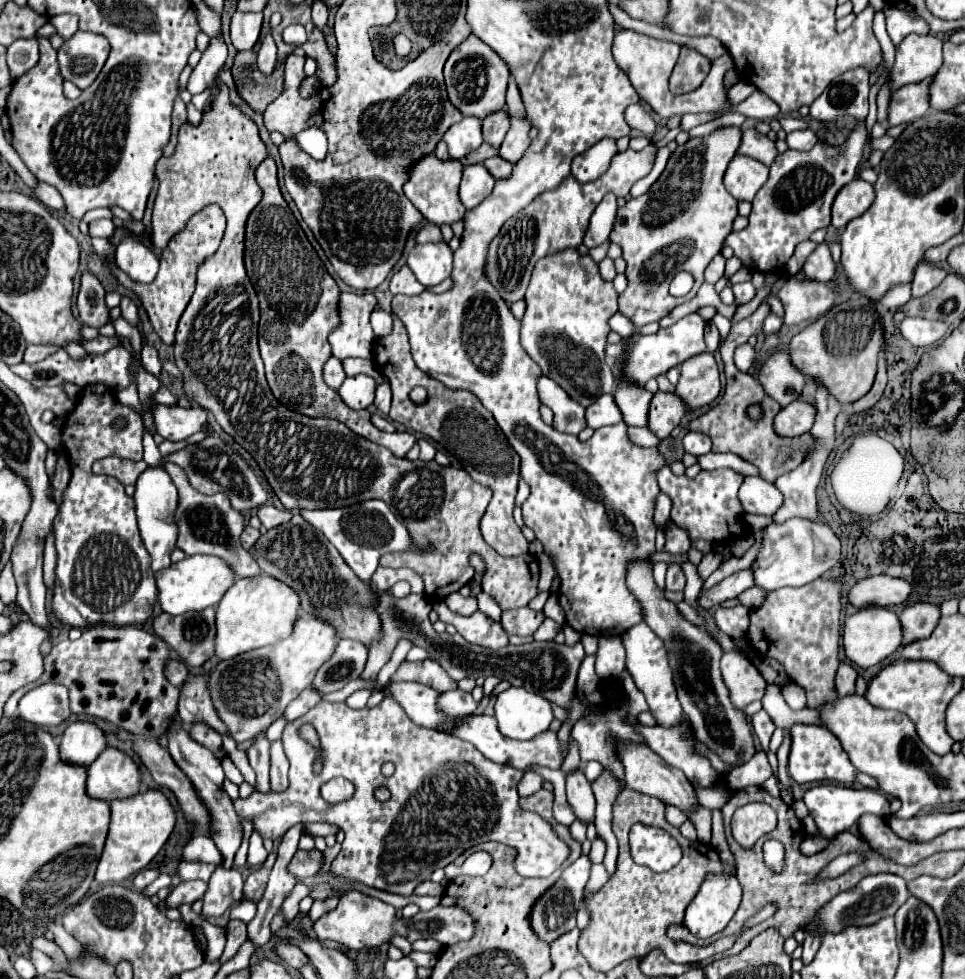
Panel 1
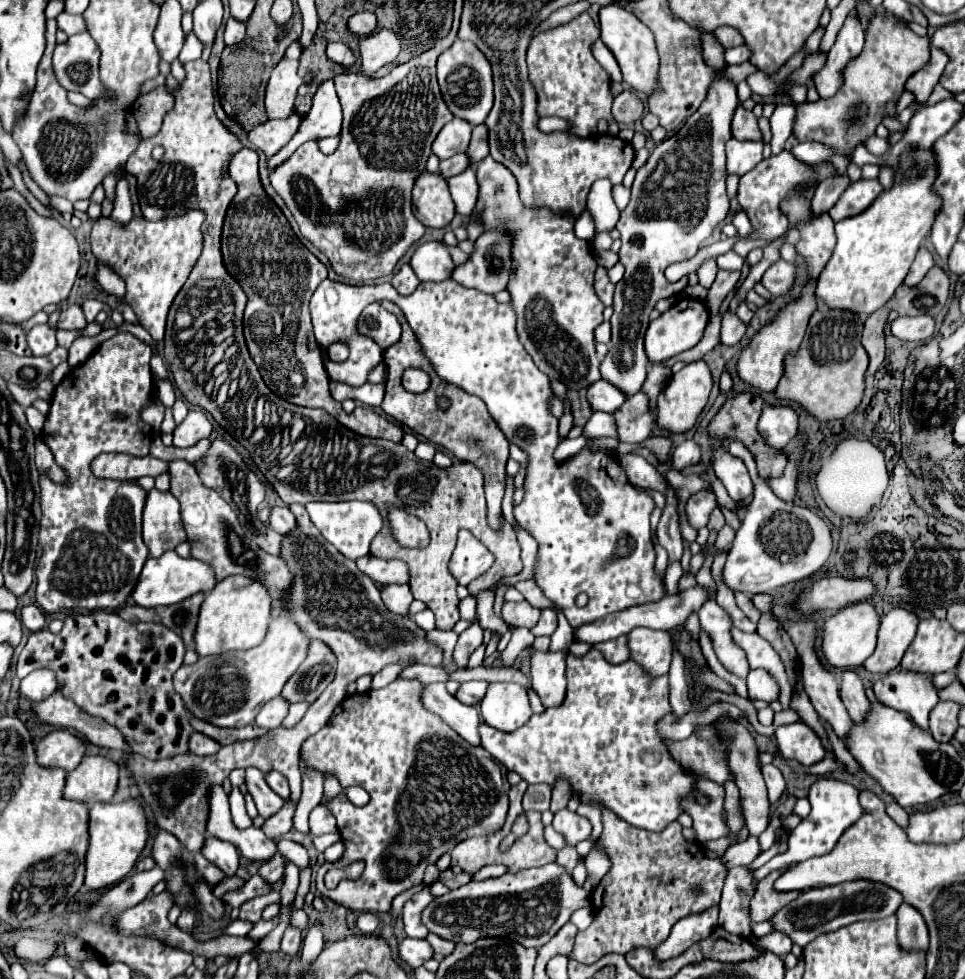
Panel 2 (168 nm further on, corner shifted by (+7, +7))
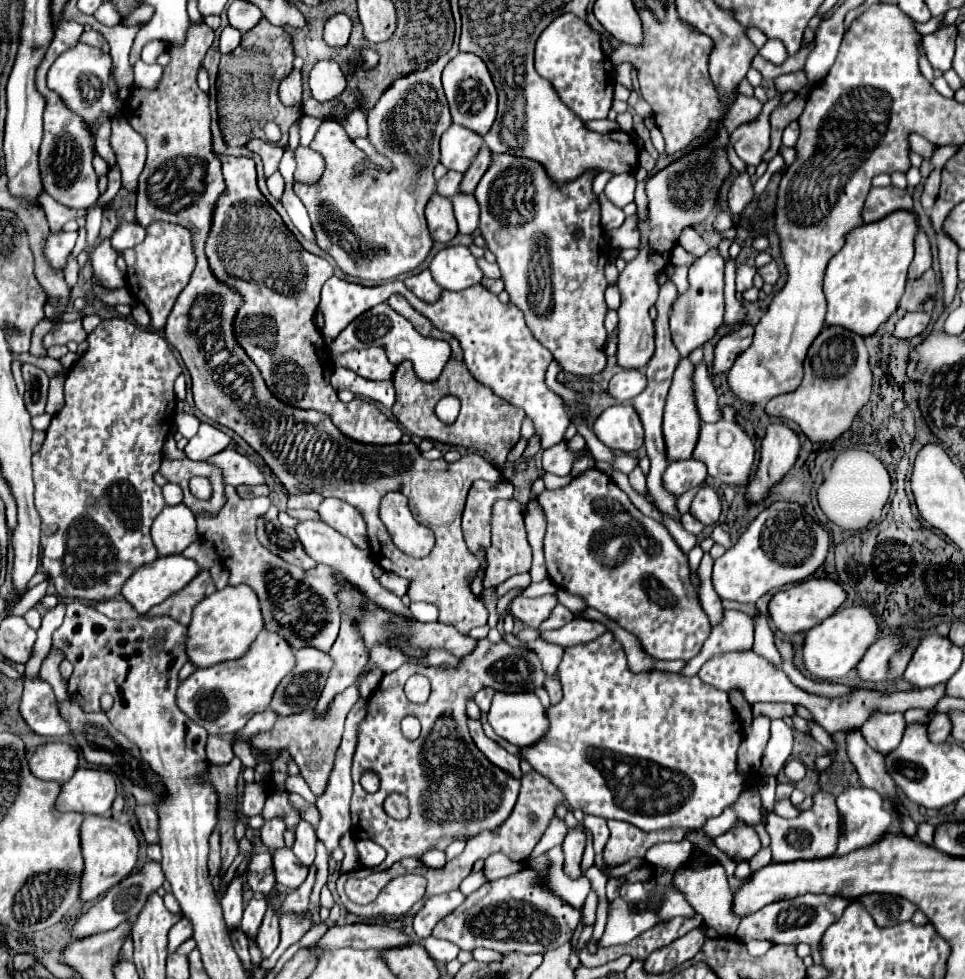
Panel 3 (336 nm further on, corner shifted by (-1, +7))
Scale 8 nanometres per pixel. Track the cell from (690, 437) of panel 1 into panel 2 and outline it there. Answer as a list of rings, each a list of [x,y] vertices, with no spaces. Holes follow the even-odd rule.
[[[687,440],[683,444],[679,444],[673,452],[671,452],[671,458],[669,458],[669,466],[677,472],[681,472],[683,468],[687,466],[695,466],[699,464],[701,460],[701,448],[697,442],[693,440]]]

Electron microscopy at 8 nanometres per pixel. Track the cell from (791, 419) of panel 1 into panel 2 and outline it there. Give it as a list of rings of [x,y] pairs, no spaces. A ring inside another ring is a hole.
[[[765,406],[757,428],[765,444],[775,450],[785,450],[797,434],[797,418],[797,412],[789,406]]]

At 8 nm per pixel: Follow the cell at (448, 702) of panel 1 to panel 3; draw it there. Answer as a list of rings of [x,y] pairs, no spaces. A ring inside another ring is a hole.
[[[481,688],[481,690],[477,692],[477,696],[475,696],[475,702],[477,702],[477,706],[481,708],[481,712],[483,712],[483,714],[489,710],[493,694],[495,694],[495,690],[493,690],[493,688]]]

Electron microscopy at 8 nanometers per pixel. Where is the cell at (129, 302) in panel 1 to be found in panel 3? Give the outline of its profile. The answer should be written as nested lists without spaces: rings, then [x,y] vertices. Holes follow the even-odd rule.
[[[113,318],[103,320],[91,334],[89,334],[89,348],[87,352],[71,366],[71,370],[65,376],[65,406],[53,416],[47,438],[43,442],[41,452],[33,454],[33,480],[35,480],[35,508],[41,516],[41,566],[49,574],[49,580],[55,584],[57,596],[63,600],[85,600],[85,602],[105,602],[121,594],[121,588],[129,580],[129,576],[135,572],[135,568],[153,562],[157,558],[155,544],[151,540],[149,528],[157,514],[163,510],[165,500],[161,494],[161,488],[153,482],[153,474],[159,470],[159,464],[163,460],[163,442],[173,426],[175,418],[175,392],[173,382],[181,374],[181,366],[175,358],[175,354],[169,350],[165,338],[159,332],[153,330],[141,330],[133,324],[129,324],[125,318]]]

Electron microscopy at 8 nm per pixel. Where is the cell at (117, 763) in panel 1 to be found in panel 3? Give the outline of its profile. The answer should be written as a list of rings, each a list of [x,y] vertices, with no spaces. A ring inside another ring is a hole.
[[[79,768],[73,778],[61,786],[57,810],[107,816],[113,806],[115,794],[117,786],[109,770]]]

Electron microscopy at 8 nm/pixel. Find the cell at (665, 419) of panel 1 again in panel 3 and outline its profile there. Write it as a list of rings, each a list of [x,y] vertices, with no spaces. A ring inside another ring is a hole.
[[[629,404],[607,408],[593,424],[593,432],[611,450],[635,452],[643,446],[643,424]]]

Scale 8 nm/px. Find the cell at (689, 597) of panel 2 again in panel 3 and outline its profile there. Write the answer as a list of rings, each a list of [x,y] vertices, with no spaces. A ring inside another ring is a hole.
[[[573,618],[563,628],[557,628],[553,632],[543,632],[541,638],[567,648],[567,646],[577,646],[577,644],[587,644],[589,640],[597,640],[605,632],[609,632],[609,628],[603,622],[587,620],[587,618]]]

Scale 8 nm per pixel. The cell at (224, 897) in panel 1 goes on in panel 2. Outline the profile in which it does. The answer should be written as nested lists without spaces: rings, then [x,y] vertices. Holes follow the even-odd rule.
[[[201,852],[195,854],[193,860],[195,860],[195,866],[199,868],[203,880],[205,880],[211,888],[213,888],[221,878],[225,878],[225,874],[221,874],[221,870],[219,870],[215,864],[209,864],[209,860],[205,860],[205,856],[201,856]]]

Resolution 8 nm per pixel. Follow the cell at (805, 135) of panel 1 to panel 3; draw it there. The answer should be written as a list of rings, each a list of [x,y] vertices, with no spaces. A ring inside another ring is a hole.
[[[793,120],[793,122],[785,128],[785,132],[783,132],[783,144],[795,148],[797,140],[799,140],[799,124]]]

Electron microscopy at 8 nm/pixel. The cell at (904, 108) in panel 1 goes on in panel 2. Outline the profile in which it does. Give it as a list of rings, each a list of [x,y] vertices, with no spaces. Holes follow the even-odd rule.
[[[931,44],[931,58],[929,58],[929,62],[921,70],[917,70],[917,74],[913,74],[907,80],[907,88],[915,92],[919,102],[925,102],[929,98],[933,86],[939,82],[943,70],[945,70],[945,66],[947,66],[947,54],[941,52],[941,48]]]

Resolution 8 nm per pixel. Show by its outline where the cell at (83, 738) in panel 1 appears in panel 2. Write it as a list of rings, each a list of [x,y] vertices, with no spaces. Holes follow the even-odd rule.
[[[55,730],[35,746],[35,756],[45,768],[63,768],[71,772],[85,756],[85,742],[69,730]]]

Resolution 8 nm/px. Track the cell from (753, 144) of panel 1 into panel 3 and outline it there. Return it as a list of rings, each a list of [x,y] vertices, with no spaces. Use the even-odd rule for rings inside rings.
[[[743,94],[737,96],[737,100],[733,102],[733,108],[729,110],[729,114],[725,116],[725,126],[729,132],[733,132],[735,128],[753,122],[759,114],[761,114],[761,104],[757,98],[747,98]]]

